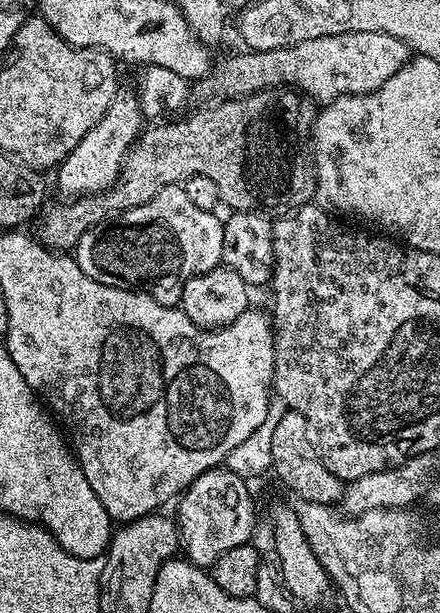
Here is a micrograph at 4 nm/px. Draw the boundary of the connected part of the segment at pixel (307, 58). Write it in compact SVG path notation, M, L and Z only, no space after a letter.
M344 32L336 36L316 36L316 40L304 40L300 44L281 46L275 50L250 50L246 54L238 54L227 62L213 67L212 73L205 79L204 85L210 94L218 100L242 98L245 94L255 94L257 90L269 90L272 86L293 88L310 98L316 104L335 102L345 94L367 94L384 84L400 68L404 68L412 57L409 46L396 36L388 36L384 32Z

